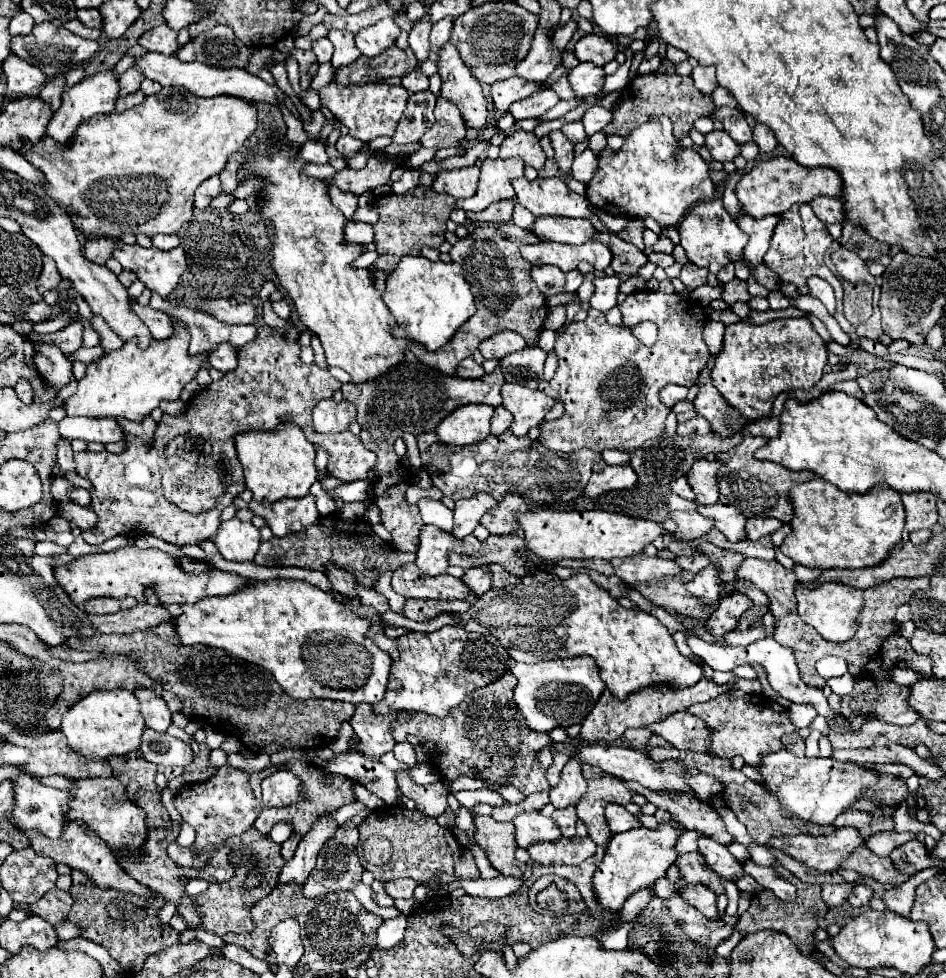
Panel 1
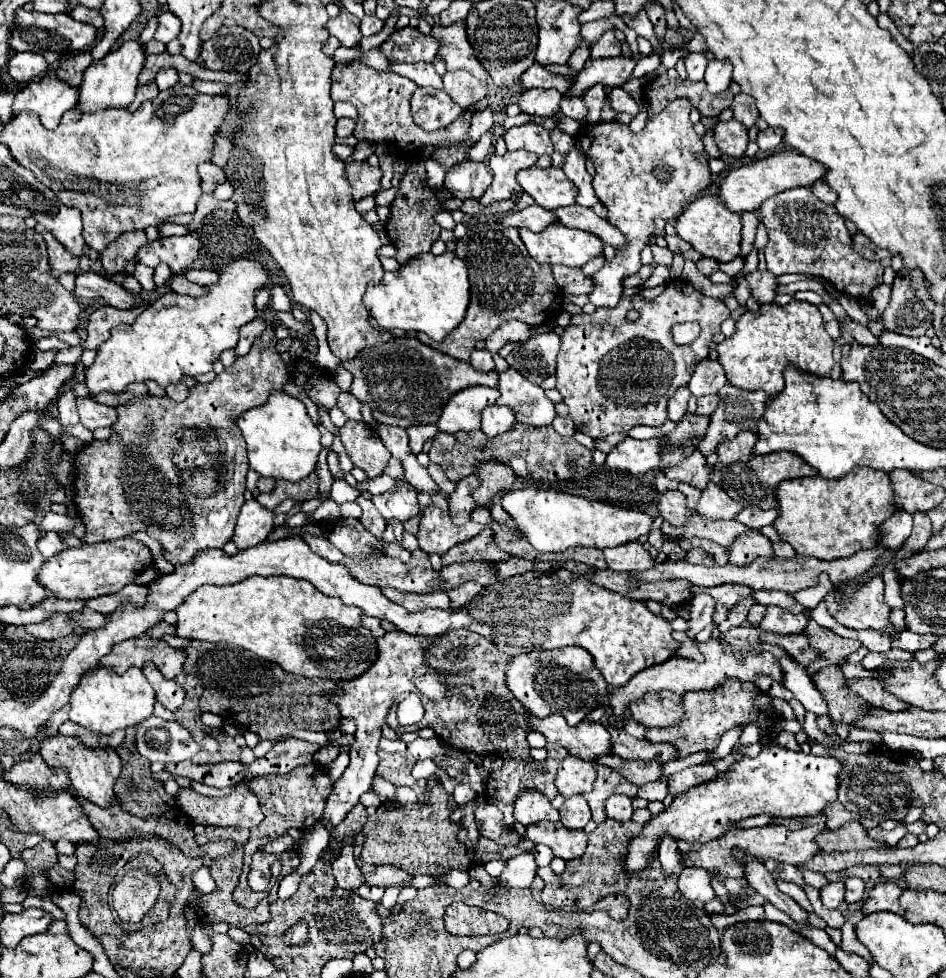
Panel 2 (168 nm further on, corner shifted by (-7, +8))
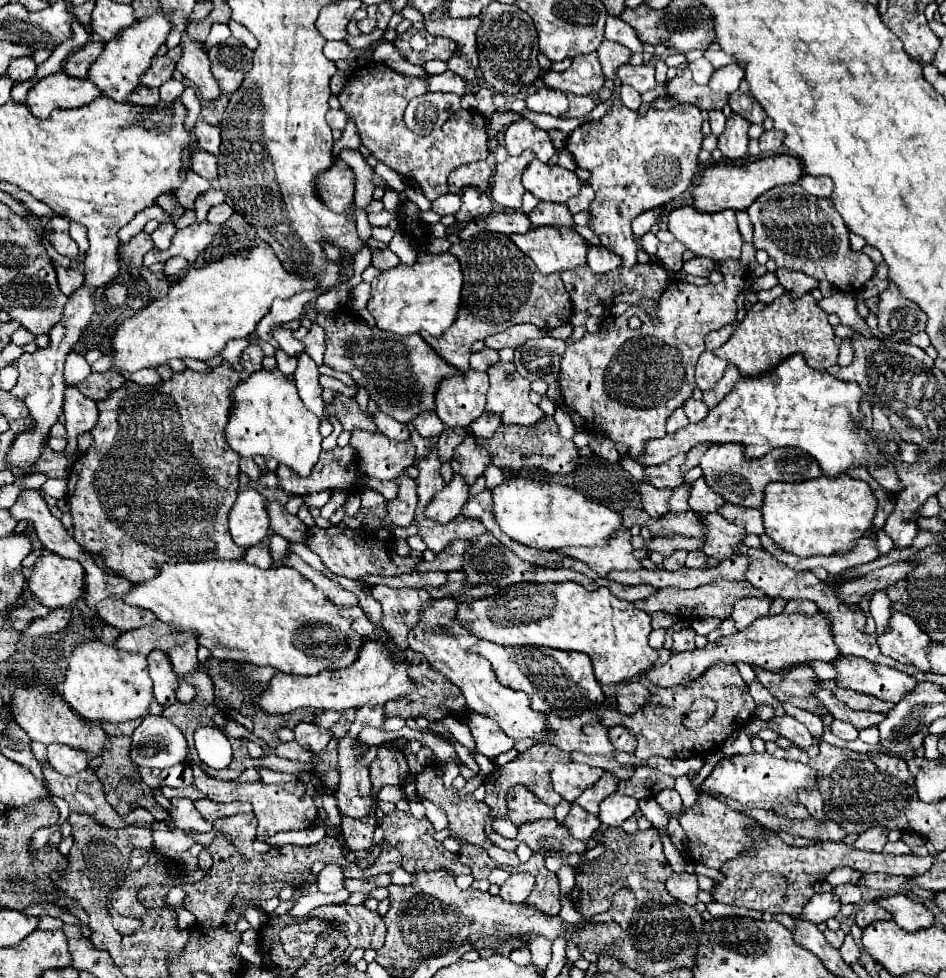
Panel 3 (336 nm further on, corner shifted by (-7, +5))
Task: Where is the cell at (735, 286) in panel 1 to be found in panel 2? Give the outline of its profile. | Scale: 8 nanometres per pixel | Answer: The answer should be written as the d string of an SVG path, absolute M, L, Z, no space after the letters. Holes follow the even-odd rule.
M756 270L754 274L748 274L746 276L748 284L752 286L752 296L764 304L764 302L774 302L776 298L776 288L778 288L778 282L776 282L776 274L764 270Z

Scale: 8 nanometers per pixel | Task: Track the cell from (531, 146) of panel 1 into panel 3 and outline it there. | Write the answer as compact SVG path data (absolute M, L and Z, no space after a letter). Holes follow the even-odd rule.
M522 119L512 123L504 133L504 145L510 155L522 155L526 149L534 151L542 163L548 163L556 155L556 149L548 137L548 131Z

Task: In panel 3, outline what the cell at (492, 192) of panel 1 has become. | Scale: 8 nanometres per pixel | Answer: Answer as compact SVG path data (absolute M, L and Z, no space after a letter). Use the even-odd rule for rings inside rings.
M526 151L520 157L508 157L504 163L496 163L494 183L490 187L490 197L496 203L500 203L506 209L520 211L524 195L520 177L532 159L536 159L536 155L532 155L532 151Z

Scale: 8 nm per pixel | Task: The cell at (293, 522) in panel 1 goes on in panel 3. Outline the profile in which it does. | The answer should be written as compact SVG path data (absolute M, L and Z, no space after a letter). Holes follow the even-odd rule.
M240 459L240 471L250 477L250 481L258 481L262 477L260 467L254 463L254 459Z

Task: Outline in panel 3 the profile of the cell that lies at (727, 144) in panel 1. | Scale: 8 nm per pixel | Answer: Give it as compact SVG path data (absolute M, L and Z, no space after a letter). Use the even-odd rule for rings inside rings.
M732 115L726 121L724 133L718 137L718 149L728 159L740 159L746 155L748 145L748 123L740 115Z

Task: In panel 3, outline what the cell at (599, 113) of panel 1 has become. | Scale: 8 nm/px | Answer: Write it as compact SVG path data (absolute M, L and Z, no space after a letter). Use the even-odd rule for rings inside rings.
M622 85L622 89L620 89L620 99L622 99L622 103L628 107L628 109L632 109L632 111L636 111L638 107L640 107L640 93L638 91L632 91L632 87L628 87L628 85Z

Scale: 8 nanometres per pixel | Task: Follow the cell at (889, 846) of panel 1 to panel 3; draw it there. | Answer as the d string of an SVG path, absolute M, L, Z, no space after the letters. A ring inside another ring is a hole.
M874 827L874 829L868 829L868 831L860 833L854 847L880 853L880 851L884 851L886 843L888 843L888 829L886 827Z

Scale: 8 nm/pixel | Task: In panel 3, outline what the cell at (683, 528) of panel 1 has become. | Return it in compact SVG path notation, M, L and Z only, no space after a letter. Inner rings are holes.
M642 483L640 493L642 493L644 509L652 519L660 519L670 511L668 509L668 499L672 497L670 489L656 489L656 487L648 485L648 483Z

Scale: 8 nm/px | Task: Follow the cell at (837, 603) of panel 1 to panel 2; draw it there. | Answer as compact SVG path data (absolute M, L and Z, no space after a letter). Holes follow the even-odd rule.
M880 576L852 594L840 594L830 590L824 598L828 612L846 628L854 630L876 630L890 638L898 636L898 628L890 622L890 606L884 600L884 582Z

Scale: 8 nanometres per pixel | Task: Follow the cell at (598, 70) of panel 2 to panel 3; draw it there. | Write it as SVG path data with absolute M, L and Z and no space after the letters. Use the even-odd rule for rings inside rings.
M624 65L616 69L616 77L620 79L622 85L634 87L638 93L644 93L648 89L654 89L654 67L652 65Z

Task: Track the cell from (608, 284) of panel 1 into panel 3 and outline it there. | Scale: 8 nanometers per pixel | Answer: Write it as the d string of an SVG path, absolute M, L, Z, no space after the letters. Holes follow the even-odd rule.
M614 99L612 111L606 117L598 121L582 123L570 133L566 147L574 155L576 165L592 173L588 183L596 191L596 199L590 205L590 213L592 213L590 227L600 237L602 245L622 259L620 267L632 269L638 263L636 259L638 249L636 249L636 241L632 233L632 221L644 211L662 209L674 197L686 193L692 187L694 175L698 171L698 153L702 151L702 139L704 139L702 115L696 105L680 103L668 111L648 109L646 115L640 117L636 111L630 111L628 107L624 107L620 99Z

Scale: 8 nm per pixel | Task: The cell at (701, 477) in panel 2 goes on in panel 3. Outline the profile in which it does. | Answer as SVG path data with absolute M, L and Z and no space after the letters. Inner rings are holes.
M678 455L674 459L670 459L668 463L656 465L656 467L646 467L646 481L654 487L668 487L668 489L676 489L680 485L686 485L684 473L680 471L682 463L686 461L686 455Z

